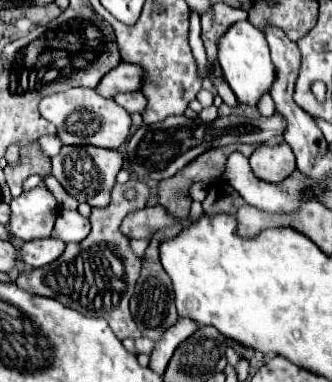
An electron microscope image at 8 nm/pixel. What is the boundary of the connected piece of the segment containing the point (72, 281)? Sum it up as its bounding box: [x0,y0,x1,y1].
[17,178,151,340]

